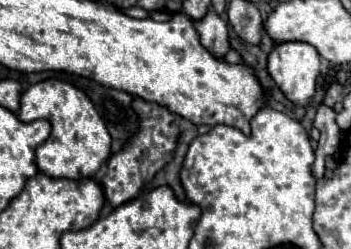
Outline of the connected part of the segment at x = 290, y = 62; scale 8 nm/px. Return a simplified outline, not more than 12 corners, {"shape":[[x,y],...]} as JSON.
{"shape":[[284,42],[268,72],[294,106],[316,94],[320,56]]}

